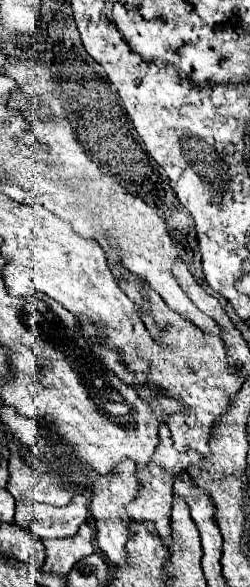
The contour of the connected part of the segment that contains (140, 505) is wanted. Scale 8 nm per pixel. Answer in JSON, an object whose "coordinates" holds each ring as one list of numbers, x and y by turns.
{"coordinates":[[161,424,161,446,157,448,157,454,153,454,153,462,149,466,137,466,137,476,141,478,141,484,145,490,141,490,141,498,135,498,133,504,129,506,129,516,135,522,149,522,155,528,155,534,163,540,167,548,173,546,173,536,171,536,171,506,173,506,173,482,177,476,187,472,191,464,199,464,203,460,201,454,197,456,187,456,181,454,173,448,173,440,169,434,169,428]]}

